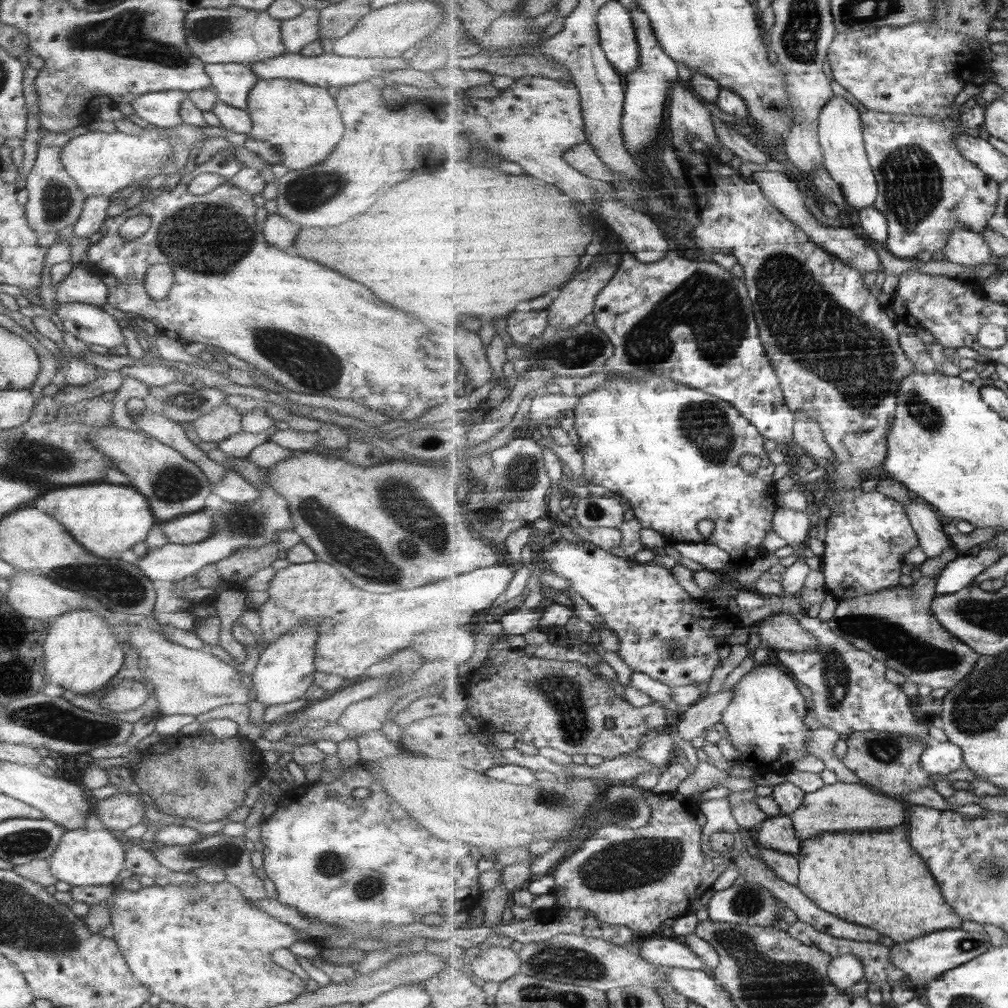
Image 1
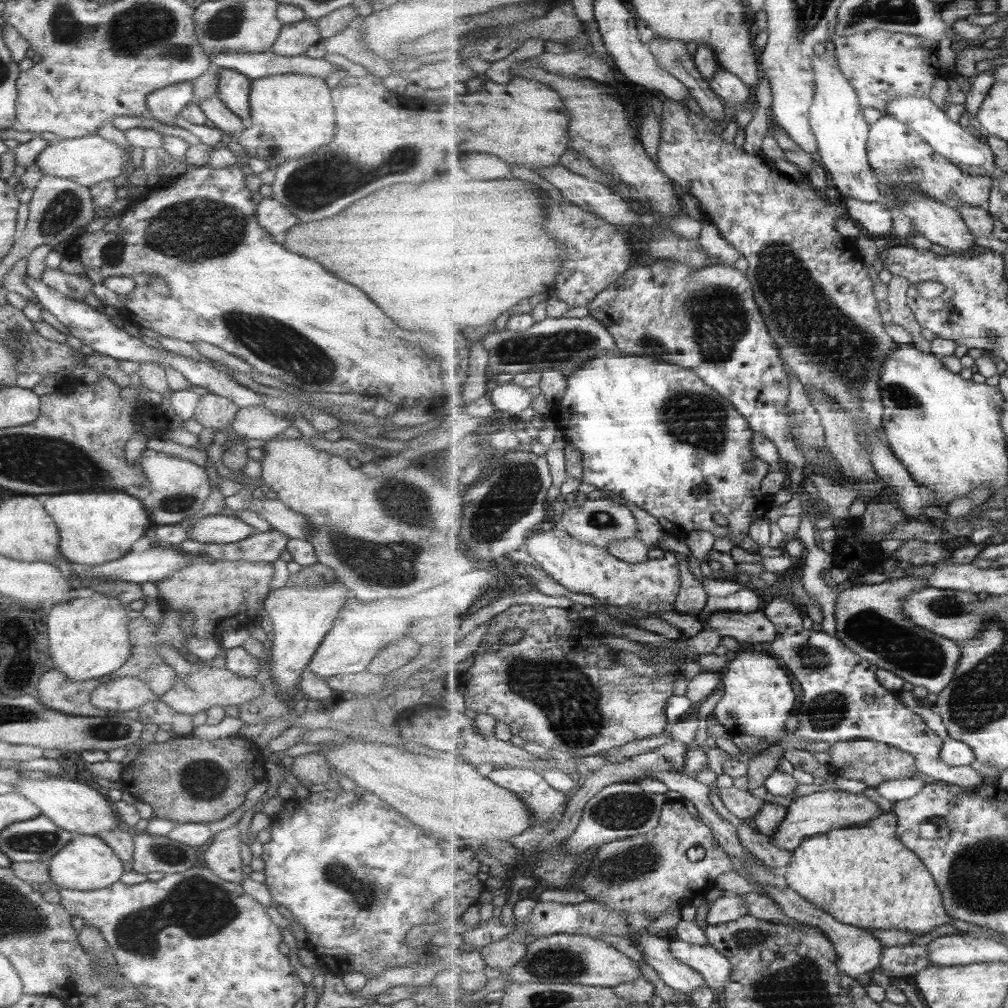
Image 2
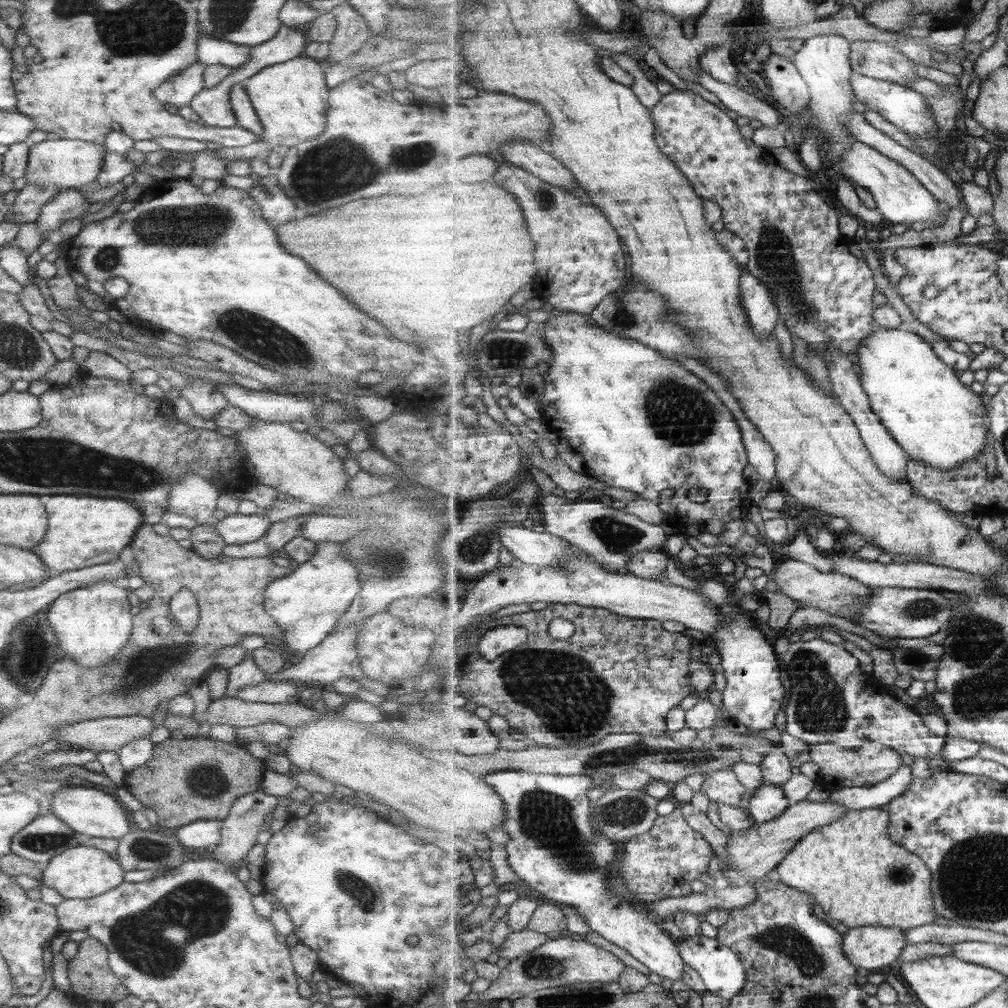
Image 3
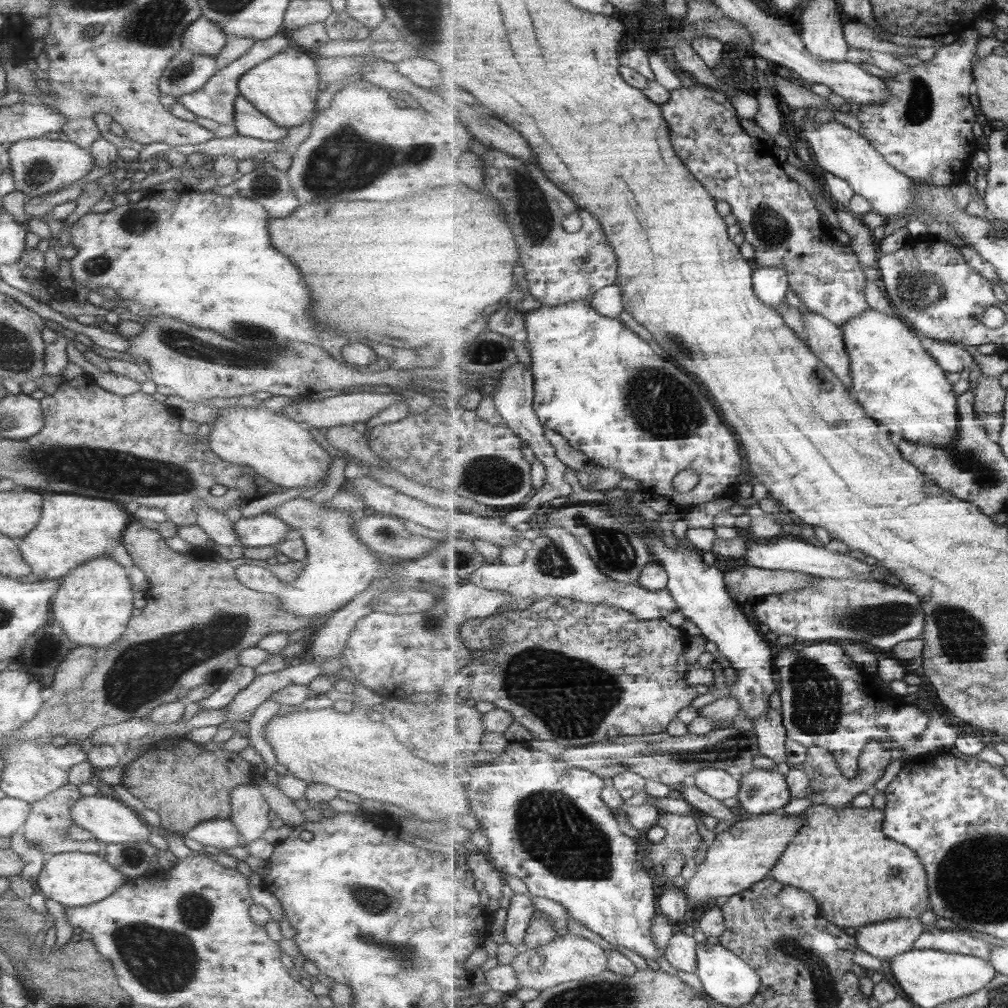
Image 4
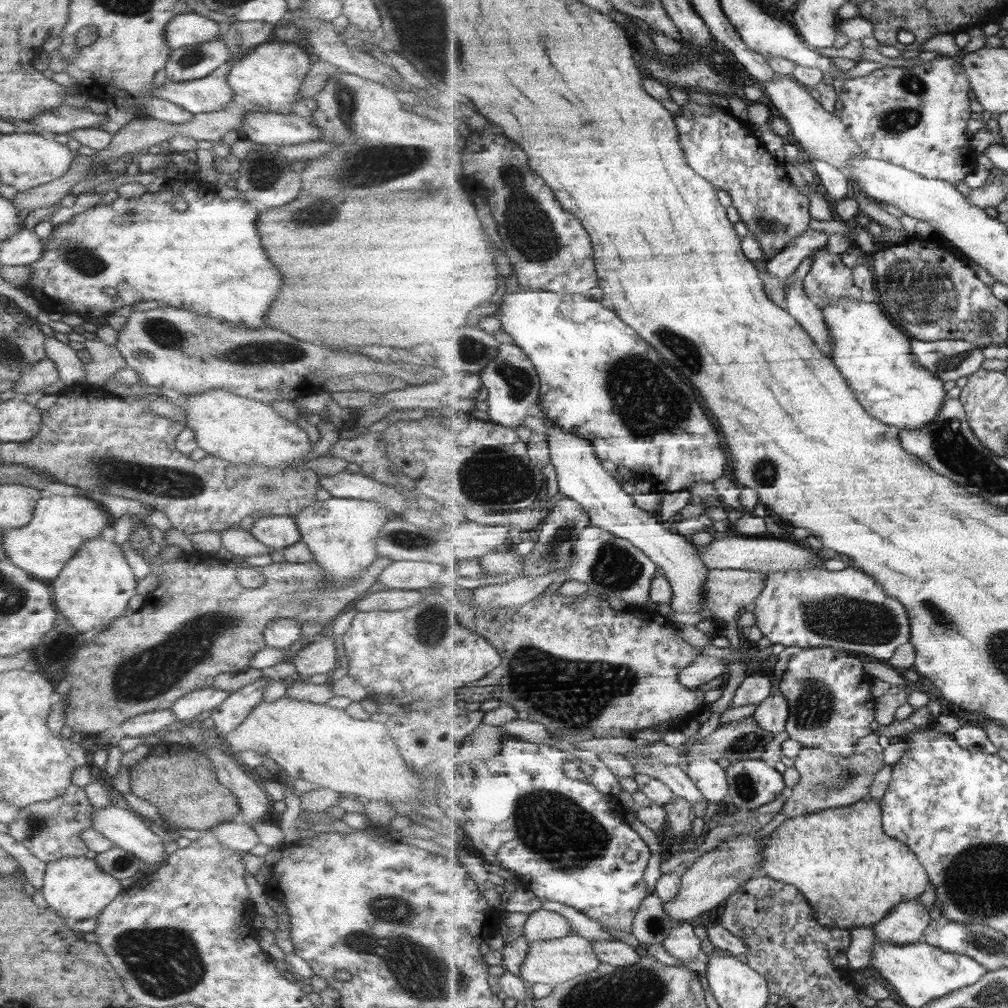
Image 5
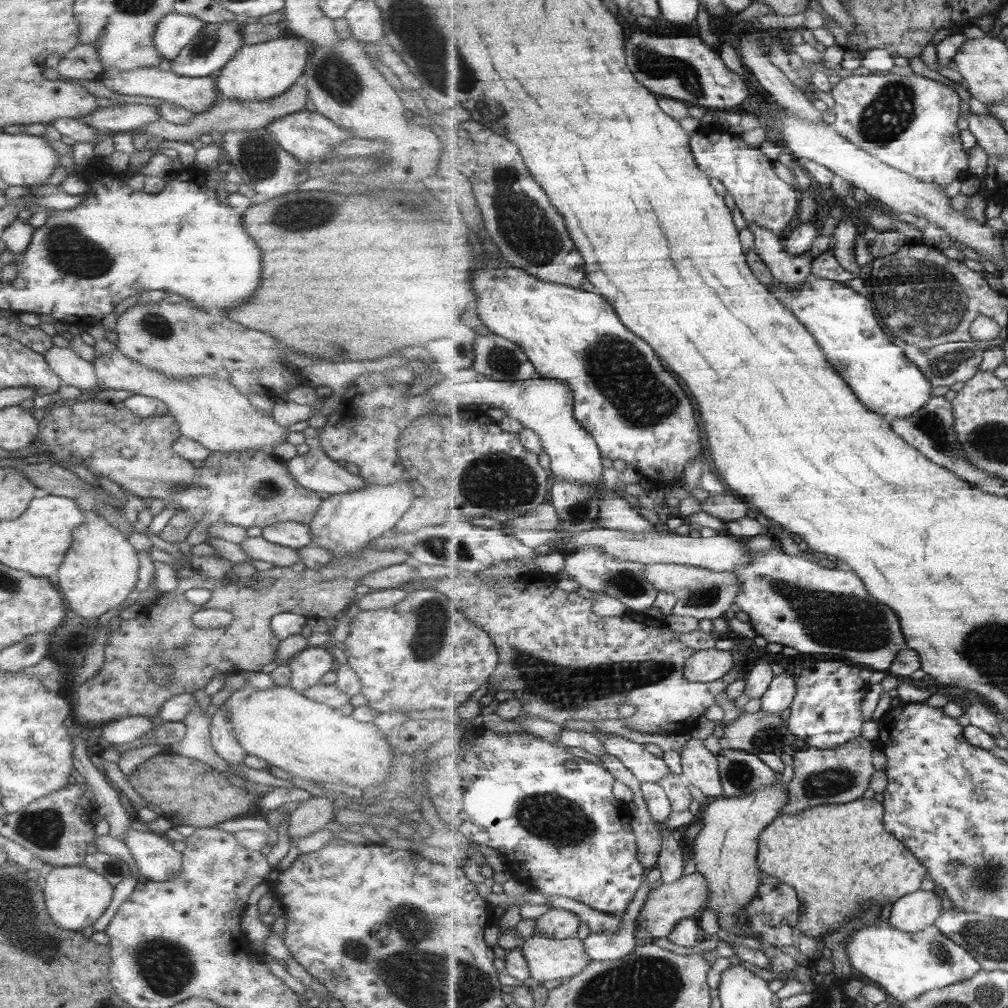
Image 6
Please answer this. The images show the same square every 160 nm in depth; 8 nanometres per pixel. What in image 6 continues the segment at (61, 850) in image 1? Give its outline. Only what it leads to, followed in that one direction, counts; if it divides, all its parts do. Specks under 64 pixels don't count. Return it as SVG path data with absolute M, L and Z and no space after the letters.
M79 865L52 867L44 877L42 897L49 920L66 931L79 931L91 926L108 906L113 885L93 869Z

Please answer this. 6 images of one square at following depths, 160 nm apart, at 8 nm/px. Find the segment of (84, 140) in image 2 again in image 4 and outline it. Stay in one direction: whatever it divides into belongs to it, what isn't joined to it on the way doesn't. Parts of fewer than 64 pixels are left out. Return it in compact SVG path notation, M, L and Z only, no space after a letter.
M27 138L5 147L9 155L8 167L14 180L14 190L23 192L28 199L81 180L85 174L91 172L95 163L88 150L59 139Z

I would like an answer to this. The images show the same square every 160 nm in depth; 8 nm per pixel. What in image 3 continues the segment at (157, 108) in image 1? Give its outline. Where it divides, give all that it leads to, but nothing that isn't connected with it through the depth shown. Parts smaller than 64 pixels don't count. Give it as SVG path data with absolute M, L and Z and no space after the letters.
M195 61L181 72L162 82L153 89L153 98L163 107L181 108L202 89L202 72L204 65Z

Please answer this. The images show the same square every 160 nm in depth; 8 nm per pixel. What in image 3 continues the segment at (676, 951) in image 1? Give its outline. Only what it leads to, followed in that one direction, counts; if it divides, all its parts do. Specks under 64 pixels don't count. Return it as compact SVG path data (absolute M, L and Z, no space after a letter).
M701 934L688 937L683 940L679 948L684 962L691 969L697 970L699 975L704 978L708 992L730 1001L743 990L747 980L747 969L745 969L738 952L721 944L717 937L708 938Z

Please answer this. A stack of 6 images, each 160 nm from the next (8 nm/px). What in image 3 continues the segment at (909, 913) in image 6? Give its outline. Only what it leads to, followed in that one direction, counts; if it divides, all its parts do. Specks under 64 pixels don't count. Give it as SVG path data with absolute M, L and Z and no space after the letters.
M861 926L849 929L843 934L844 953L850 958L853 966L860 973L870 970L879 970L898 961L902 950L908 945L905 930L900 928L885 928L882 926Z

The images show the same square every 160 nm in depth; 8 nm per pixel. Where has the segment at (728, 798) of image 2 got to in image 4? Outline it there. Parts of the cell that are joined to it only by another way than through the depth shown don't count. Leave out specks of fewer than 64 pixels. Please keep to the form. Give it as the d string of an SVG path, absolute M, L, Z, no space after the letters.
M707 768L694 774L694 778L699 788L719 800L735 798L740 793L741 781L727 770Z

